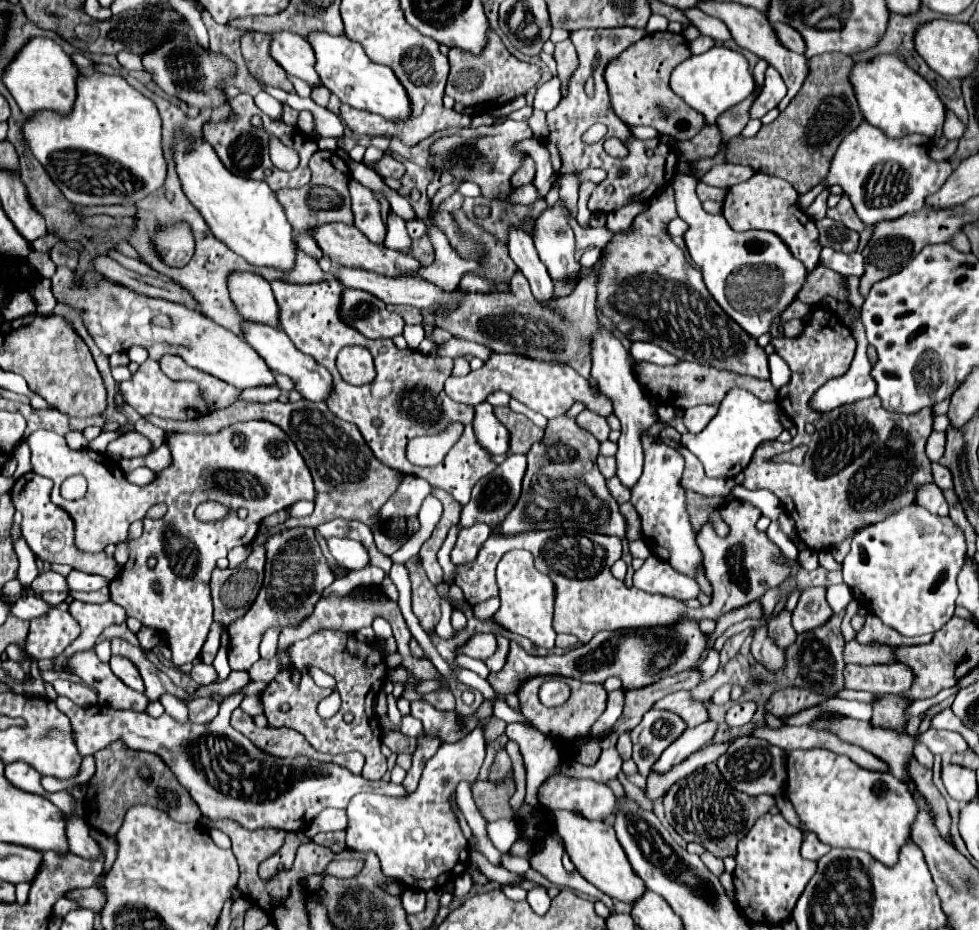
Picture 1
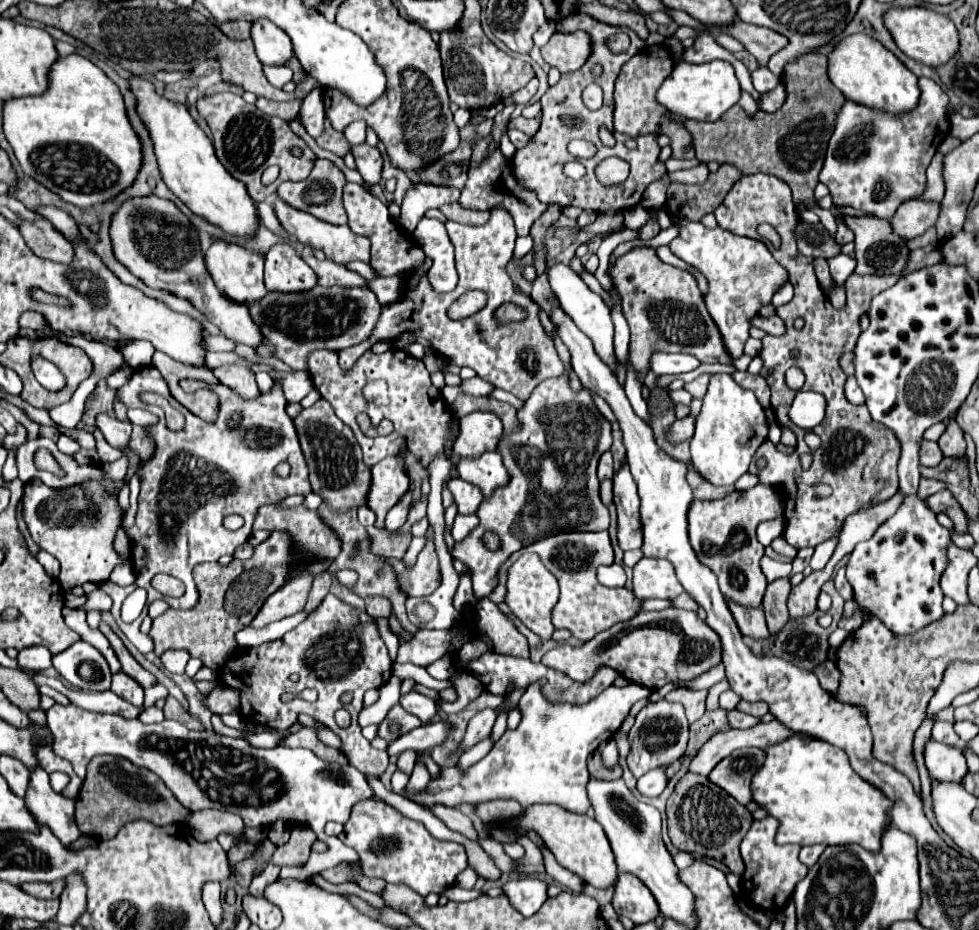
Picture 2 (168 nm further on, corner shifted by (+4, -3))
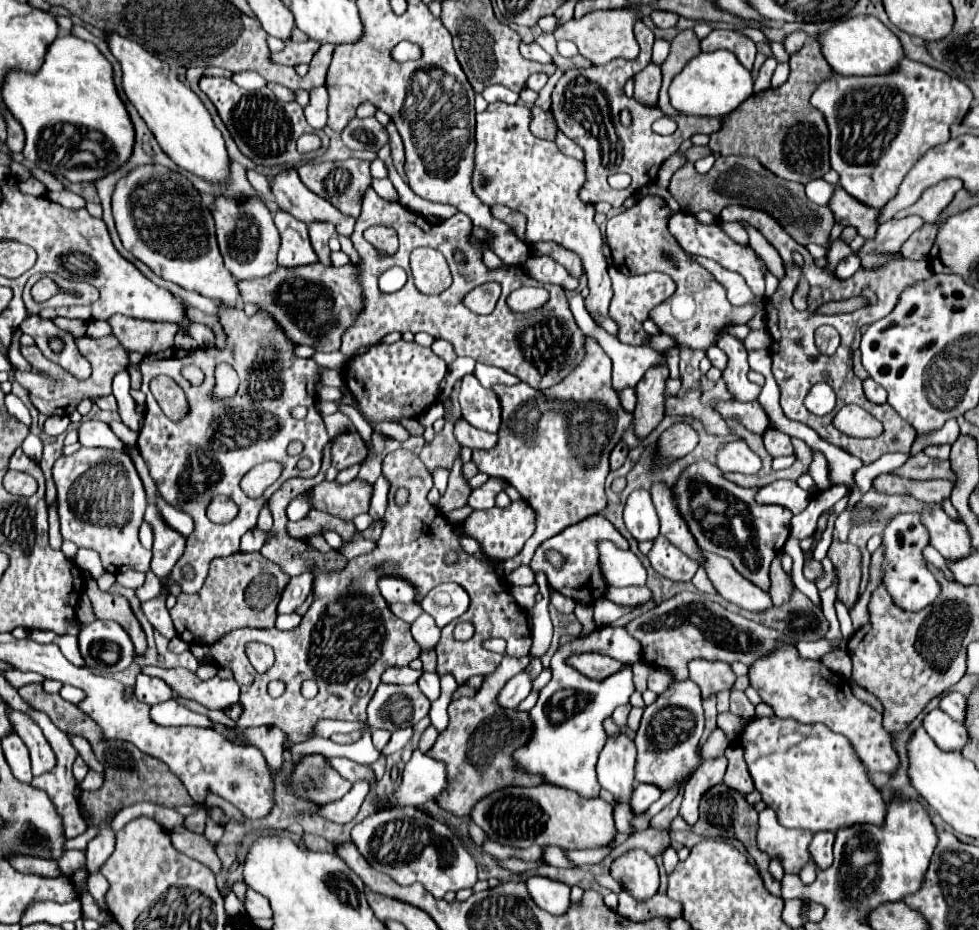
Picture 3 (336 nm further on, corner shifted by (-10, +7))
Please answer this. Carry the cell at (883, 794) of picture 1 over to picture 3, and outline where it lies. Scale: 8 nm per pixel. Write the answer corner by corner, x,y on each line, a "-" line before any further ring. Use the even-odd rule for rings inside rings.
755,717
739,735
745,763
763,803
771,807
777,821
789,829
837,831
841,827
869,821
883,825
885,801
859,765
851,743
825,725
805,725
795,719

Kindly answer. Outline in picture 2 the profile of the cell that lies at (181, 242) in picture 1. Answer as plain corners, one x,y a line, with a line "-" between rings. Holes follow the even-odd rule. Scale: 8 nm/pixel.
155,195
125,201
111,221
111,243
115,257
149,287
167,289
177,297
189,299
231,341
253,349
263,345
265,335
251,319
249,309
225,299
225,295
217,291
213,279
209,279
199,247
199,235
189,219
171,201

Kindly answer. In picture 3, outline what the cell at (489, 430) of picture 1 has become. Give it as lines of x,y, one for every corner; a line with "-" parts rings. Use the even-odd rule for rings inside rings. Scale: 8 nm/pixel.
467,375
459,385
459,403
463,419
473,427
479,427
489,433
497,433
501,425
499,417
499,401
495,393
485,389
475,375

